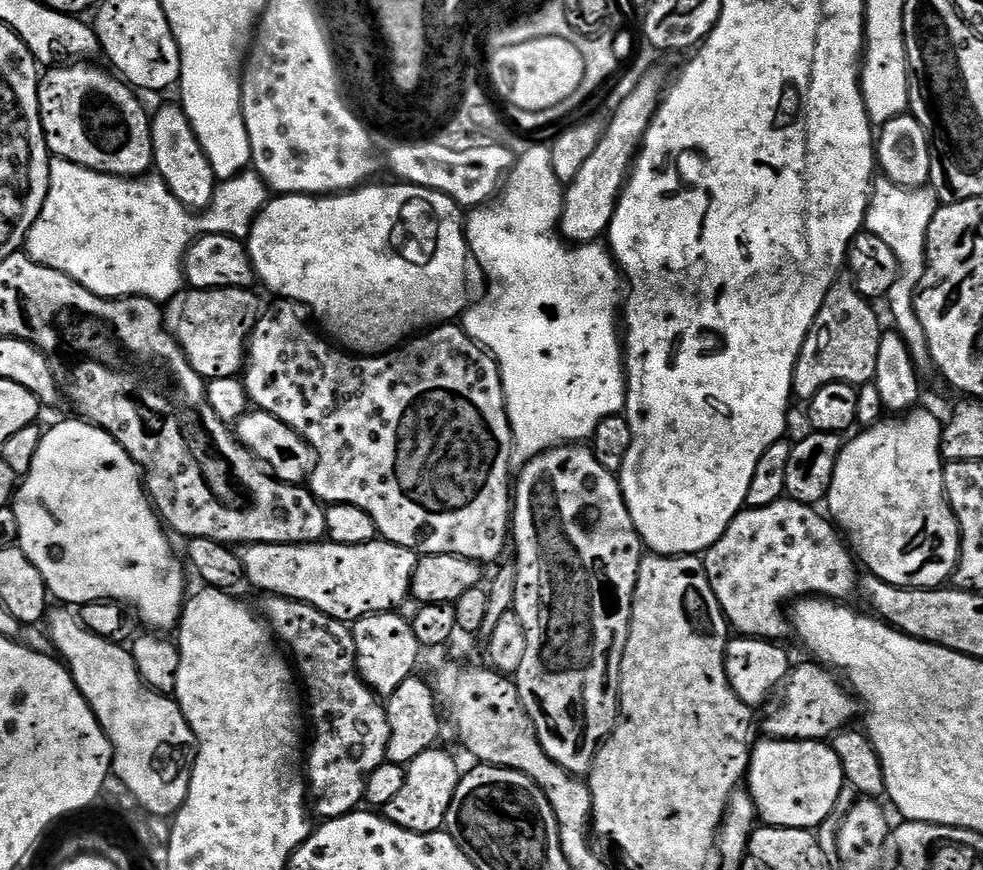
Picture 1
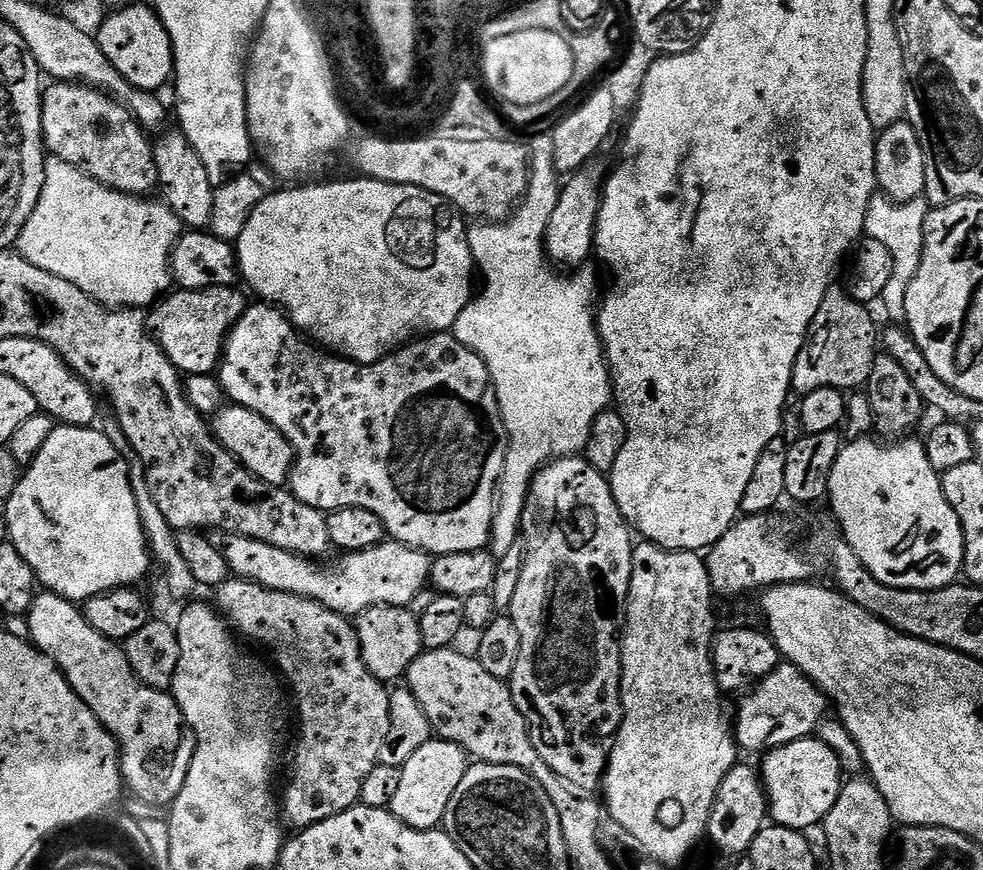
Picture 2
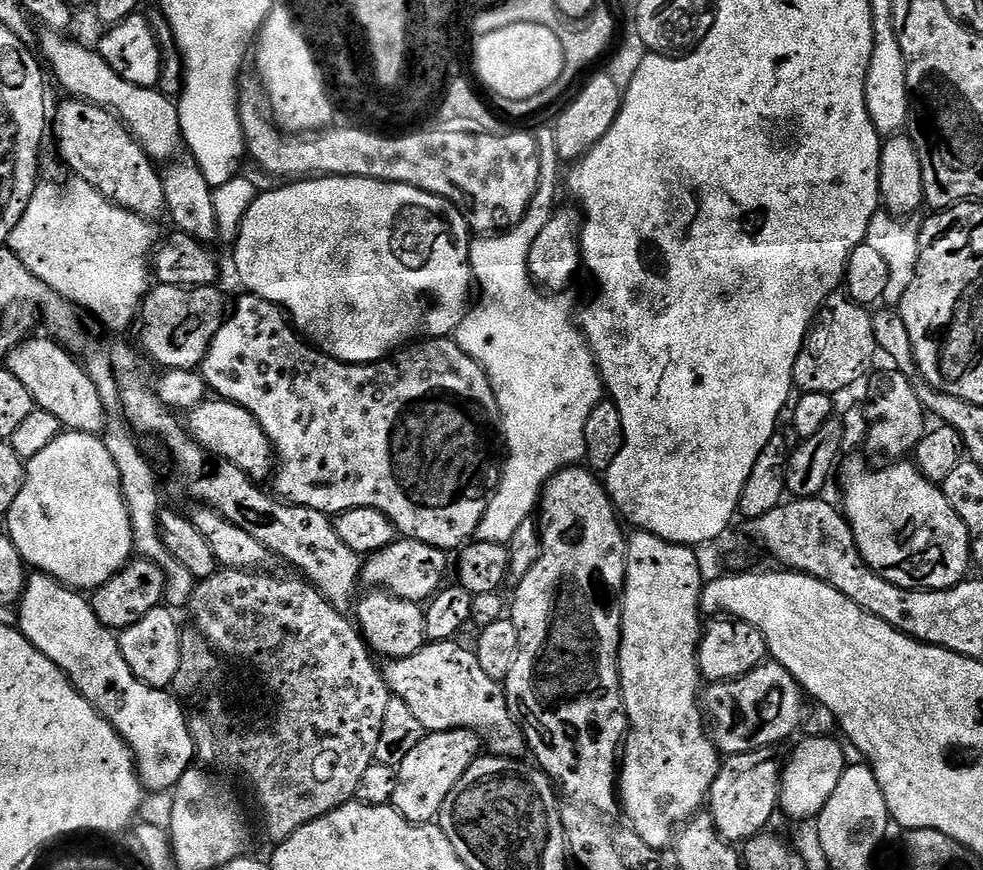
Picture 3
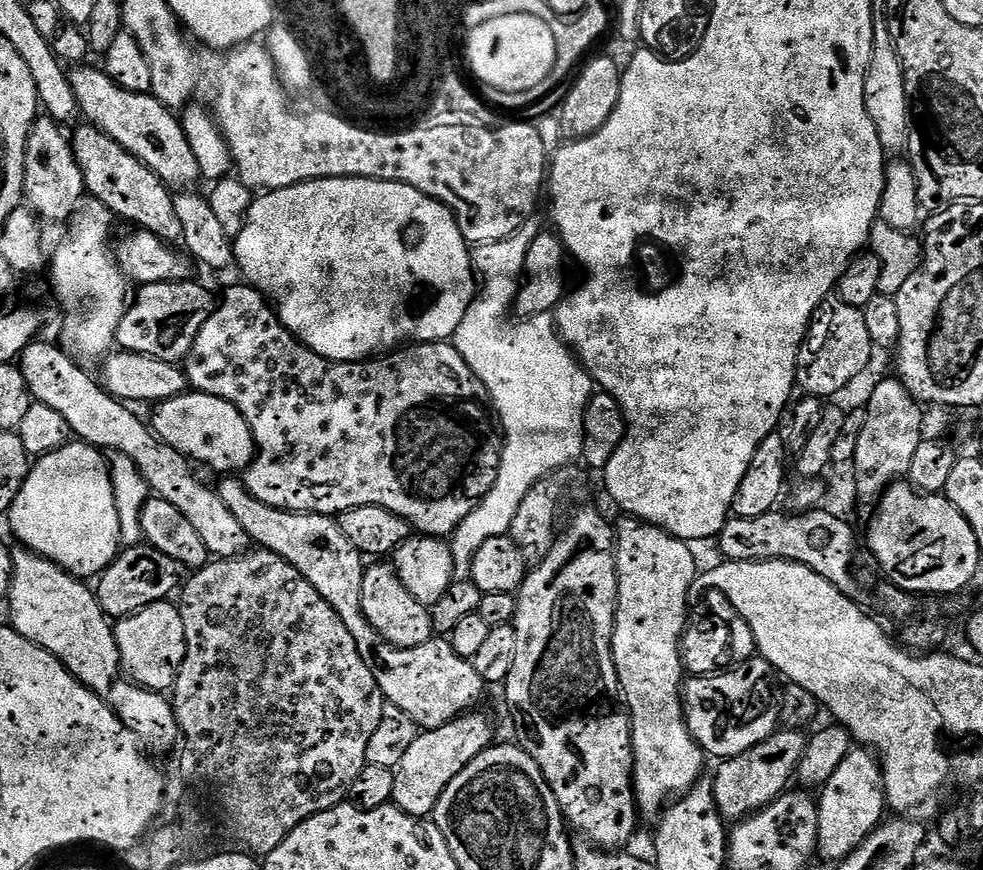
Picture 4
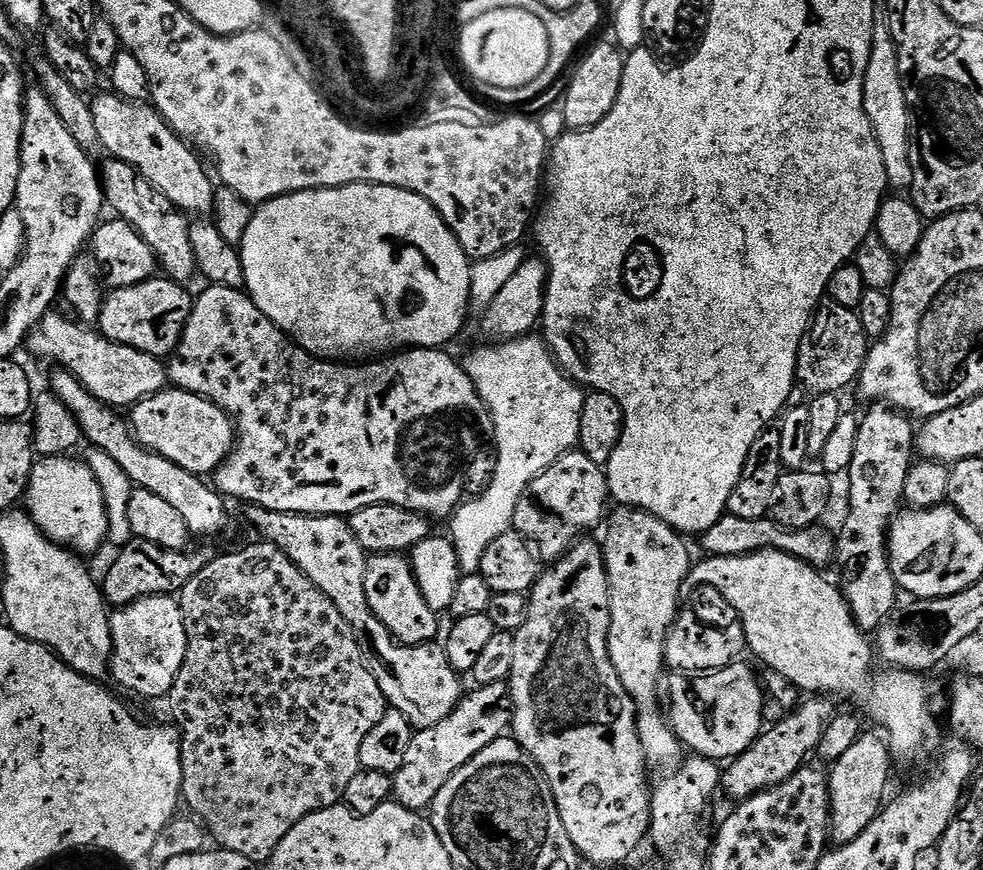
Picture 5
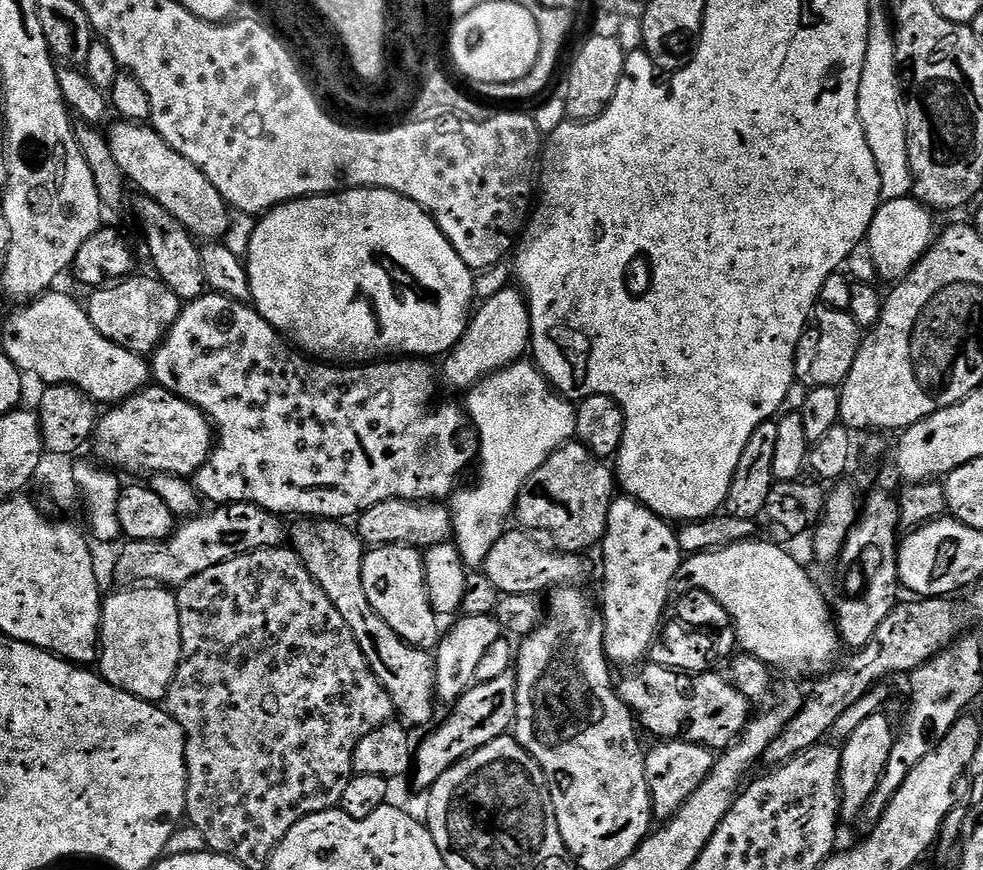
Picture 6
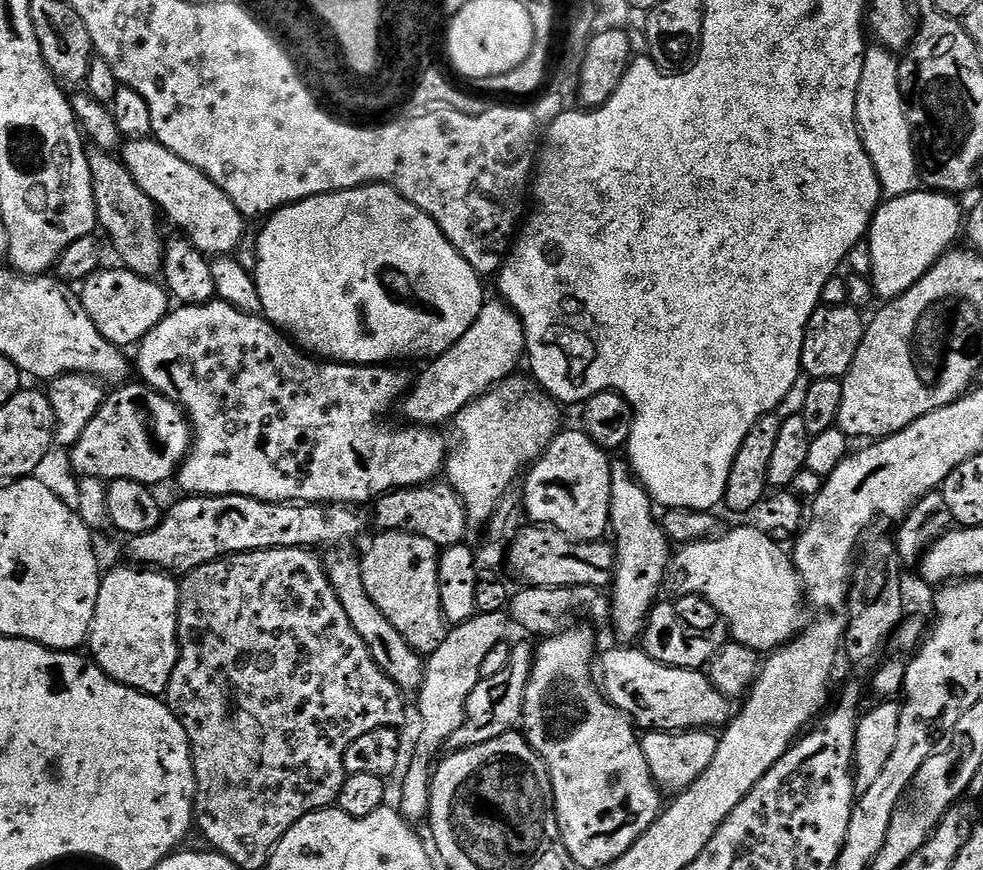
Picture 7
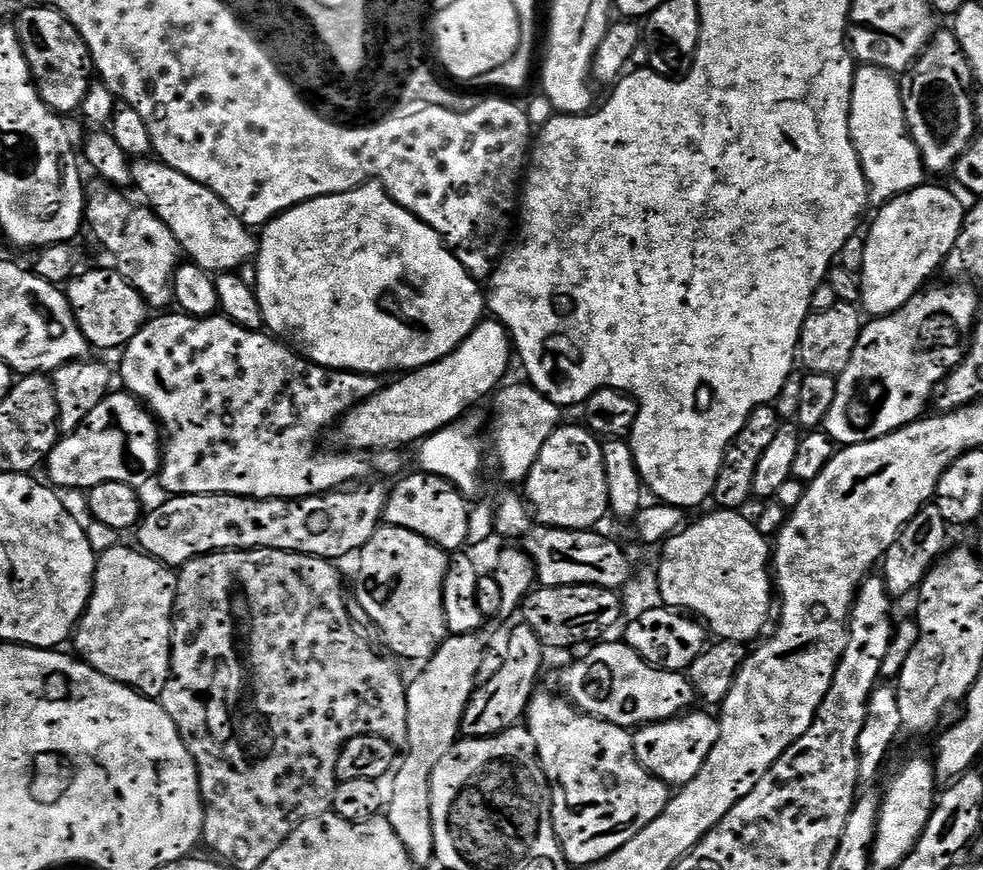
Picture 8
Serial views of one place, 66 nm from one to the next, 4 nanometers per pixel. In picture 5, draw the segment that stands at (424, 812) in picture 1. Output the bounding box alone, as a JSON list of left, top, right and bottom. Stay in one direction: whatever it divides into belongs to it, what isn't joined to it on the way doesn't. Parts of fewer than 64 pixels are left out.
[392,683,512,812]

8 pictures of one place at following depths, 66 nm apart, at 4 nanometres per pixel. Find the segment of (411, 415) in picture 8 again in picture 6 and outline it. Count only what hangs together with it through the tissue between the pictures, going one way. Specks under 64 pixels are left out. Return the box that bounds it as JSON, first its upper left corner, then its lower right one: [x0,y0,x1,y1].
[442,287,532,390]

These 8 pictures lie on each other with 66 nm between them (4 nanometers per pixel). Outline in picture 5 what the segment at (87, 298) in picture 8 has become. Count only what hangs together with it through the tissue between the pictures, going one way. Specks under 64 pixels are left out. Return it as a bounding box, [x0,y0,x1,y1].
[98,278,194,357]

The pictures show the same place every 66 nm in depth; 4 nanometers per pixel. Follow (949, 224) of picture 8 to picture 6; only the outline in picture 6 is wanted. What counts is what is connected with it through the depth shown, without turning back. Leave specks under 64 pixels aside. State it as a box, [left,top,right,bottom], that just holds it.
[866,199,938,282]

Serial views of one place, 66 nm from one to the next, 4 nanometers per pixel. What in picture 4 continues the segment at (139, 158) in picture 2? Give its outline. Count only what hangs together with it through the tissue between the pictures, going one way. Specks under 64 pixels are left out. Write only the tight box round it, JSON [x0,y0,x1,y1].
[71,123,182,242]

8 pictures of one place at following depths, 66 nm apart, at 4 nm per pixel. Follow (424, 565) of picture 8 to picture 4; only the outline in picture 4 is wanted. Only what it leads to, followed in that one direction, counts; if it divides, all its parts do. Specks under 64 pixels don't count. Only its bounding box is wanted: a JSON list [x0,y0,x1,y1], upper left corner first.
[360,562,433,648]

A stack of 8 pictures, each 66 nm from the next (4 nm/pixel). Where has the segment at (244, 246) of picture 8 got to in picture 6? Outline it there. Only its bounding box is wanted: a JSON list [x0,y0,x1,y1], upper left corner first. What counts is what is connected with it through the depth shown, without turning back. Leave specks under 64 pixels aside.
[106,119,230,242]

